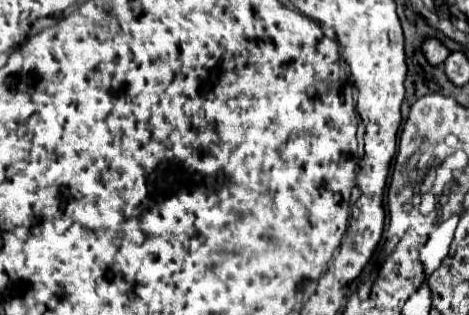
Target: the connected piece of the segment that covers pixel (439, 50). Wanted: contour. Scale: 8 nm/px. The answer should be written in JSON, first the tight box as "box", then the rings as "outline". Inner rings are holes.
{"box":[423,37,449,65],"outline":[[[435,37],[423,41],[423,53],[431,65],[441,65],[449,57],[449,49]]]}

